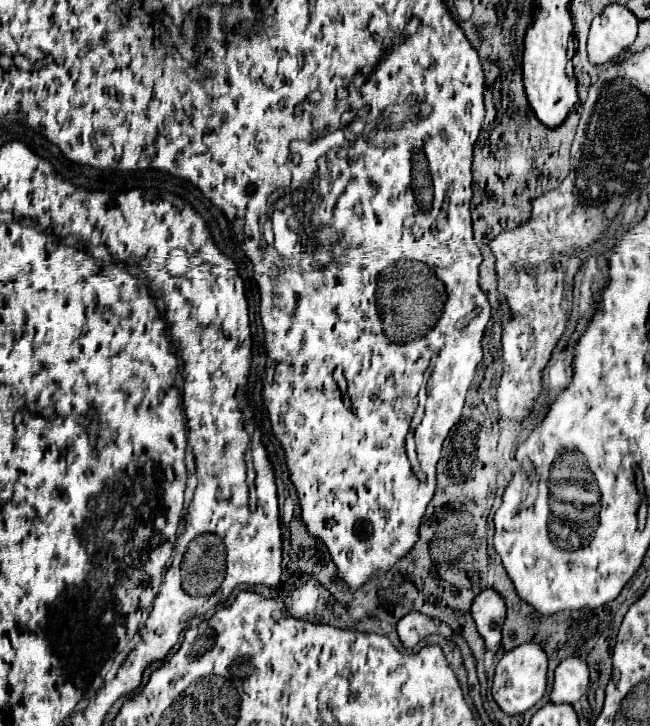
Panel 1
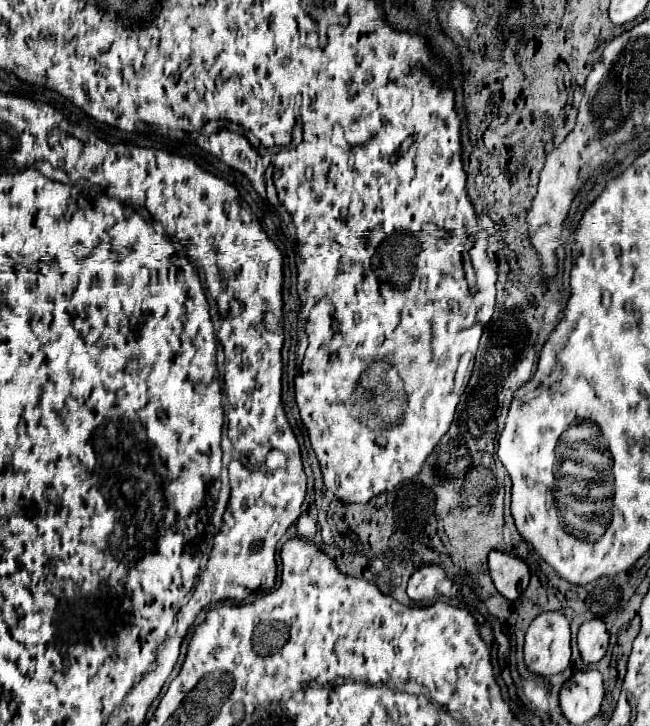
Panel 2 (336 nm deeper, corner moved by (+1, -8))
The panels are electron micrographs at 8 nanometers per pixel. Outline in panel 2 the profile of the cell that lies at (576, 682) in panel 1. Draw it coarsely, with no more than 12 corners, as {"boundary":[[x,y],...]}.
{"boundary":[[601,619],[581,625],[581,661],[595,665],[607,651],[609,633]]}

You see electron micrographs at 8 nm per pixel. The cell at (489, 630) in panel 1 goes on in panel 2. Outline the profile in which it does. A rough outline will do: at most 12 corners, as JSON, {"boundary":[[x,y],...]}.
{"boundary":[[501,551],[489,553],[497,593],[517,601],[529,583],[529,567]]}

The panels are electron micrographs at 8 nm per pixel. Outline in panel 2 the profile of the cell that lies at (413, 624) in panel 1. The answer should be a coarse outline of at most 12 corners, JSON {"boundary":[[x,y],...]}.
{"boundary":[[421,567],[407,585],[415,603],[463,599],[441,567]]}

